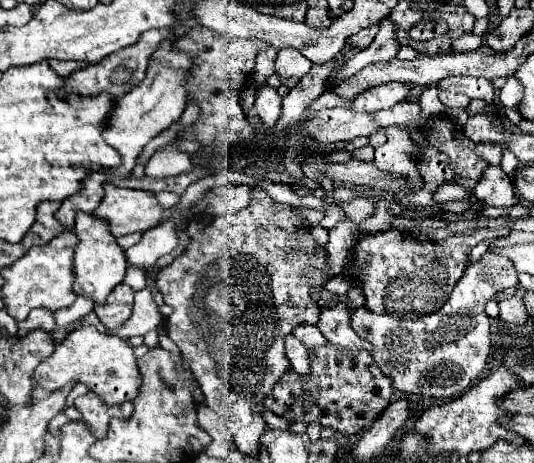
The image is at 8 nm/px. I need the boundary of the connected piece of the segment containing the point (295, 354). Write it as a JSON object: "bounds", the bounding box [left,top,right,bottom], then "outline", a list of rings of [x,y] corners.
{"bounds":[285,333,309,379],"outline":[[[291,333],[287,339],[285,339],[285,351],[287,351],[287,359],[291,361],[291,367],[293,371],[297,371],[297,375],[301,379],[307,377],[309,373],[309,355],[307,355],[307,347],[295,339],[295,335]]]}

